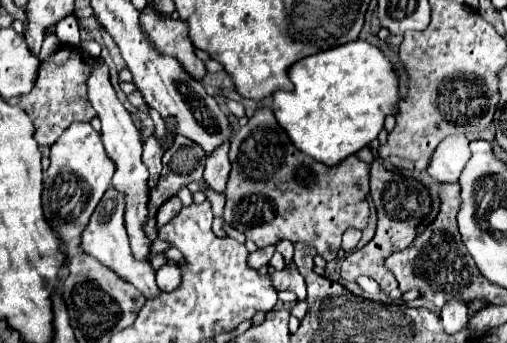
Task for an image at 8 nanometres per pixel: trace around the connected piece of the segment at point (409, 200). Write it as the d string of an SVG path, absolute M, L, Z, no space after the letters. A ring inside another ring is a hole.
M378 160L372 164L372 170L370 170L370 194L372 194L374 206L380 216L376 234L364 248L354 250L352 254L344 258L340 274L344 280L356 280L358 276L370 276L380 284L382 292L388 294L390 290L398 288L398 282L394 274L388 268L384 268L384 260L392 252L406 250L412 244L412 240L416 238L416 228L422 224L422 220L432 208L432 200L430 200L428 190L418 180L406 178L402 174L394 174Z

